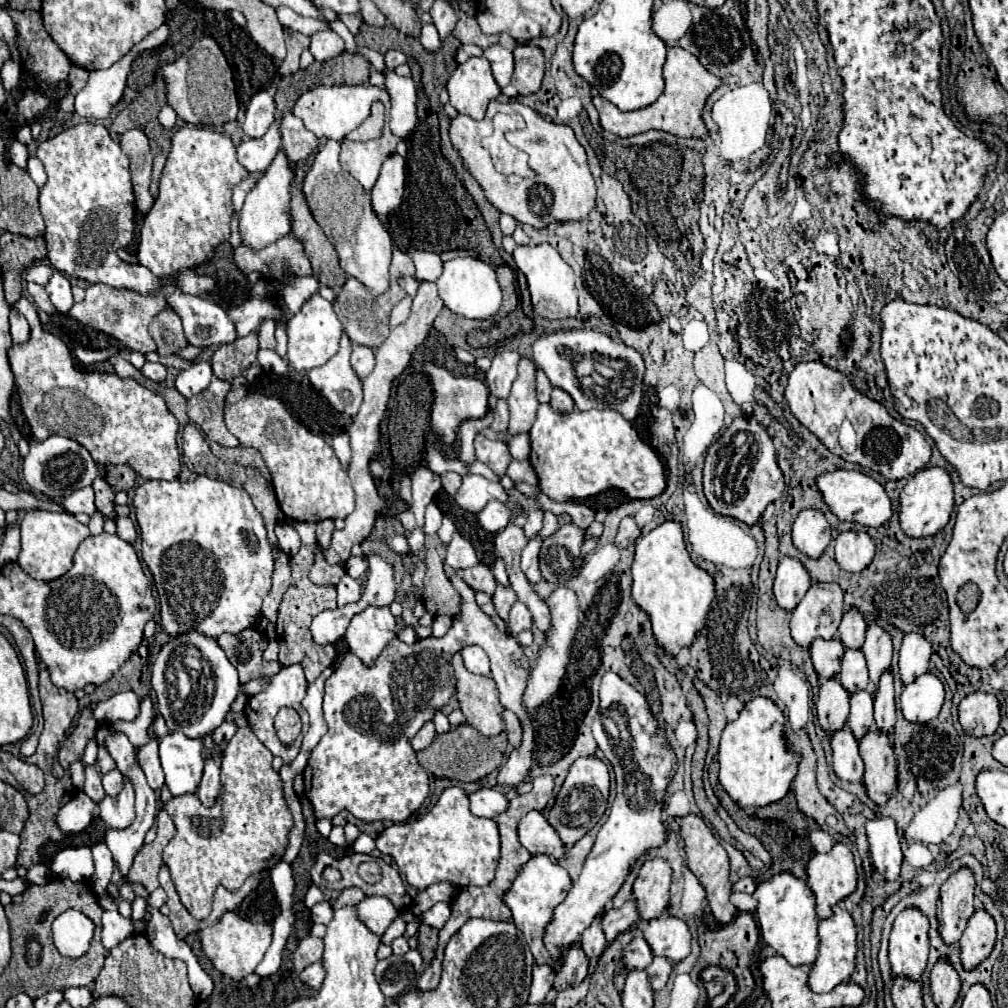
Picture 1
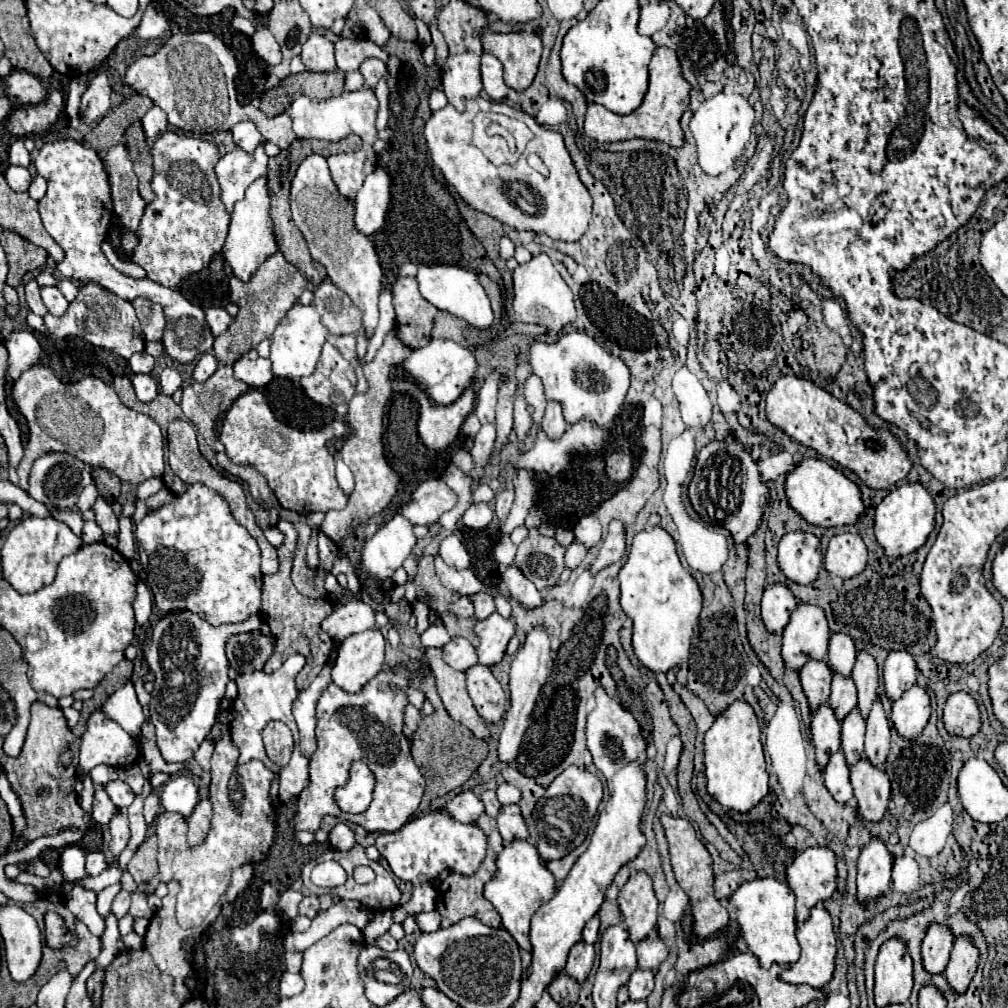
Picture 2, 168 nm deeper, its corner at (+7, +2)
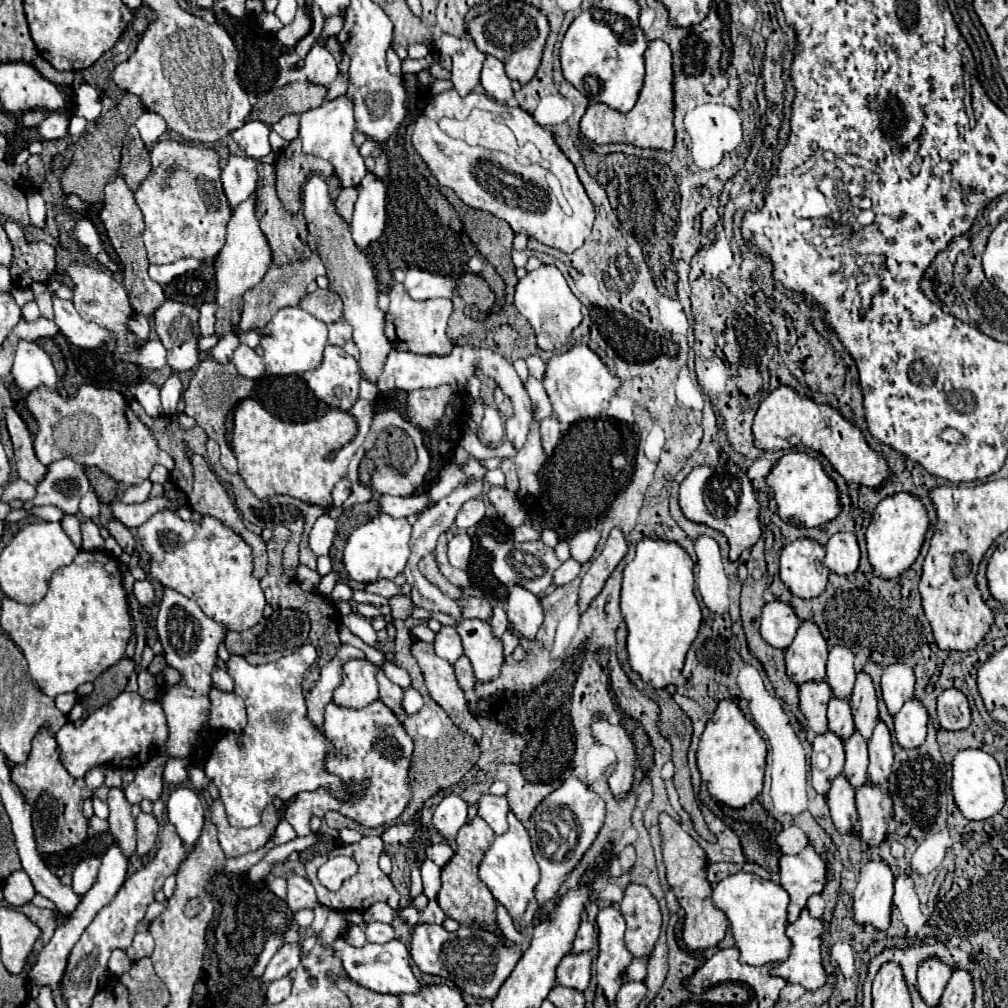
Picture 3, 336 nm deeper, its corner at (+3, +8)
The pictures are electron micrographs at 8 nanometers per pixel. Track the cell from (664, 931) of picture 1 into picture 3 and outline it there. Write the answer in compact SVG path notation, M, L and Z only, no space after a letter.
M634 959L630 963L630 967L626 969L626 975L624 975L624 981L630 979L630 981L644 981L646 977L646 971L648 971L648 959Z

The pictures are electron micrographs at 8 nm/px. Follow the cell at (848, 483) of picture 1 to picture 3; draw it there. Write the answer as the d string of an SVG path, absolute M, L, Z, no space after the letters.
M804 451L786 453L772 467L766 481L774 489L778 513L786 523L796 527L820 527L836 519L840 513L840 489L836 489L836 483L824 471L822 463Z

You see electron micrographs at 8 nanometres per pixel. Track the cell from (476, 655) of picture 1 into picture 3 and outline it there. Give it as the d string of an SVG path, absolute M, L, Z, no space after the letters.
M442 627L442 629L436 633L434 649L436 649L436 655L448 659L450 663L456 663L456 661L464 655L460 635L456 633L454 627Z

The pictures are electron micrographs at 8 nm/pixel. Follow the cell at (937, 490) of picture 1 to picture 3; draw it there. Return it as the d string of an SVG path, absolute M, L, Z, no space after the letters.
M900 491L880 501L880 505L872 511L872 521L866 531L868 559L874 567L874 573L884 579L894 579L902 575L916 561L928 527L930 527L928 511L916 495Z

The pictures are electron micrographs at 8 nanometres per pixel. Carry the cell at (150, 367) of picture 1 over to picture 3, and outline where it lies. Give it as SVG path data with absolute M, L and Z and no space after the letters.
M142 381L136 385L134 397L140 401L140 405L146 409L146 413L150 417L158 417L162 415L162 407L160 407L160 389L152 383L152 381Z

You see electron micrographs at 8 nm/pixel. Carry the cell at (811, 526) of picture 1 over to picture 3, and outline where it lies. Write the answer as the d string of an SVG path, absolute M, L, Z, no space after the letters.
M802 537L800 541L788 543L780 553L780 579L784 585L798 597L816 597L826 589L828 583L828 569L822 563L824 547L818 541Z

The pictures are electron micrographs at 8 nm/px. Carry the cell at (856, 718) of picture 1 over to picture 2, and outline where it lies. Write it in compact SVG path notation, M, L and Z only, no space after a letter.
M856 709L842 723L842 751L848 765L858 763L864 755L864 729L866 723Z

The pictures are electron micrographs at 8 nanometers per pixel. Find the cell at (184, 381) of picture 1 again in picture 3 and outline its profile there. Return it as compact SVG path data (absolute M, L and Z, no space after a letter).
M232 331L232 333L228 333L228 335L224 335L218 343L216 343L216 347L210 351L210 355L212 355L212 359L216 361L216 363L230 363L232 361L232 353L234 353L234 349L240 345L240 339L238 339L238 335Z

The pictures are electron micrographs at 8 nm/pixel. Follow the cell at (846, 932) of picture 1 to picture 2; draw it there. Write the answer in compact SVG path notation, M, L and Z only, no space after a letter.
M816 905L810 909L810 917L796 929L796 939L802 949L800 959L794 965L790 965L788 969L784 969L780 973L780 979L786 983L796 983L796 985L806 983L814 989L824 989L832 979L834 957L836 957L836 933L832 927L832 917L824 909L824 905Z

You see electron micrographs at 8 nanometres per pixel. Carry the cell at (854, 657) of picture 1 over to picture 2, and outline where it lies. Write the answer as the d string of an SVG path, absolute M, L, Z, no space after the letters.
M834 675L832 695L828 699L828 705L838 721L842 721L856 707L856 685L852 683L852 677L840 679L840 675Z

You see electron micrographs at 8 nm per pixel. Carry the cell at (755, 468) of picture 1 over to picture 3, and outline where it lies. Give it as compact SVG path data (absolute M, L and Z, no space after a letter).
M710 465L694 467L692 473L680 483L680 507L688 519L718 529L728 537L732 561L740 559L742 551L750 549L762 535L758 521L760 501L746 469L740 469L740 465L732 465L730 469L726 467L722 473L716 473Z

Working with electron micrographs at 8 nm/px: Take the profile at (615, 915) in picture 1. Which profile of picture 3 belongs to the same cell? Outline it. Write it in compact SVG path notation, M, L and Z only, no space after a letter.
M582 921L580 923L580 929L576 933L576 939L574 939L574 947L572 947L572 953L582 953L582 951L590 951L592 949L592 943L594 943L594 925L590 921Z

